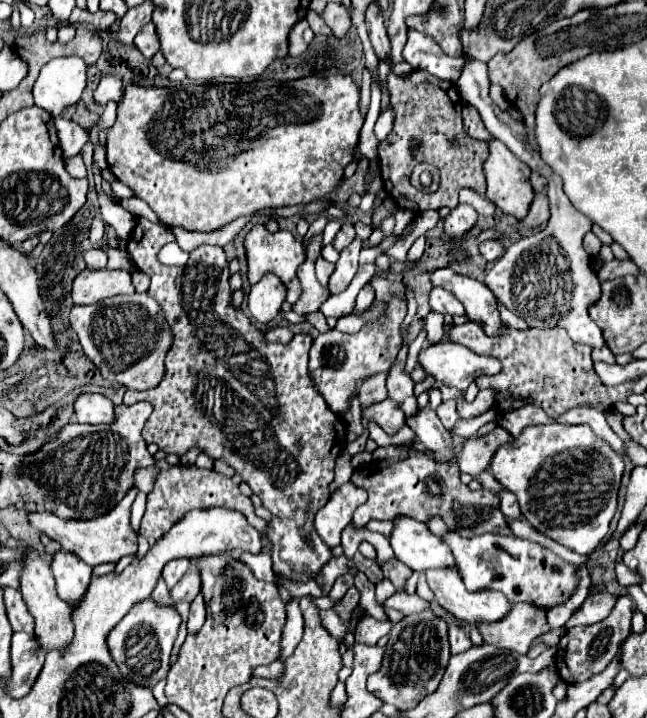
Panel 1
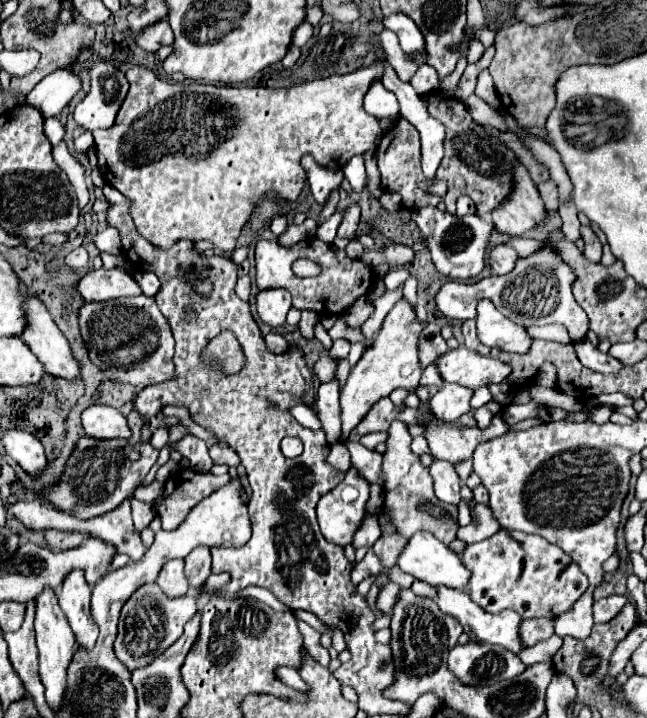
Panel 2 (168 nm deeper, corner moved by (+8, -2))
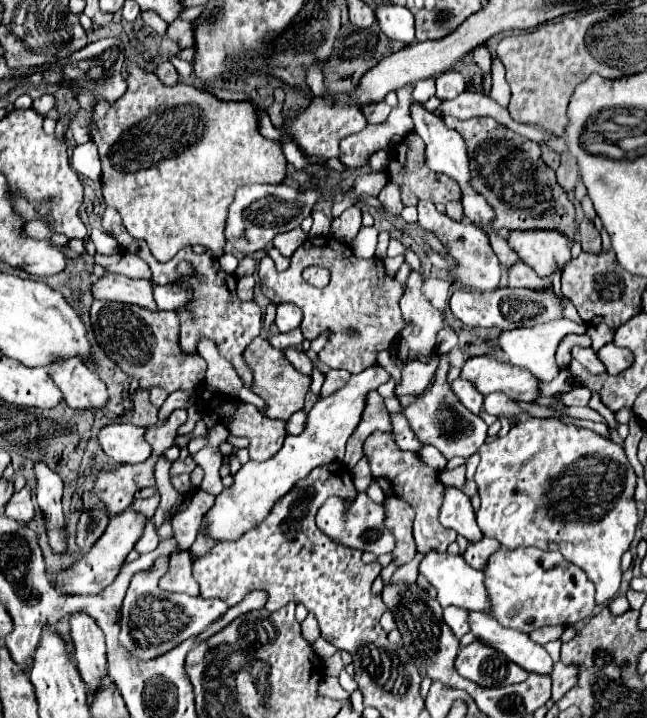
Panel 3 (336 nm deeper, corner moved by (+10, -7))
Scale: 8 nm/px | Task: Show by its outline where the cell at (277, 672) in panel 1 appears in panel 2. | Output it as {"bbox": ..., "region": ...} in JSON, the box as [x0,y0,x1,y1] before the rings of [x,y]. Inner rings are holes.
{"bbox":[276,666,306,690],"region":[[[280,666],[280,668],[276,668],[276,676],[278,676],[286,686],[290,686],[290,688],[294,688],[294,690],[304,690],[304,688],[306,688],[306,684],[302,682],[302,678],[298,676],[298,672],[296,672],[294,668]]]}

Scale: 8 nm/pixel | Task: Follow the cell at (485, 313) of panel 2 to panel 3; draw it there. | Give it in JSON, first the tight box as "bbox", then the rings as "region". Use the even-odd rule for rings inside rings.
{"bbox":[498,317,588,381],"region":[[[562,317],[562,319],[554,319],[554,321],[548,321],[548,323],[542,323],[542,325],[534,325],[534,327],[502,331],[498,341],[500,341],[502,351],[506,351],[506,357],[512,365],[528,369],[540,381],[552,381],[560,373],[560,367],[556,363],[556,349],[558,349],[560,341],[566,335],[584,335],[586,331],[588,331],[588,325],[574,323],[574,321]]]}

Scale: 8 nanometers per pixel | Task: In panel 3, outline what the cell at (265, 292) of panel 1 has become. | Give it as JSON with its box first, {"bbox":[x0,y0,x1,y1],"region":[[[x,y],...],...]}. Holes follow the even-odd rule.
{"bbox":[276,305,302,333],"region":[[[278,305],[278,313],[276,313],[276,327],[280,333],[288,333],[296,327],[300,327],[302,323],[302,311],[296,305]]]}

